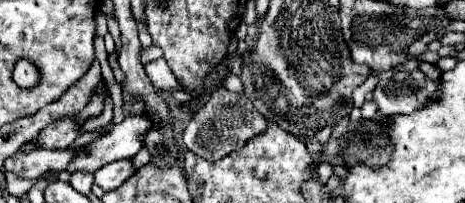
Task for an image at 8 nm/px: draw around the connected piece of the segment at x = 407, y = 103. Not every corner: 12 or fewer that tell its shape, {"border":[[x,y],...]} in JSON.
{"border":[[419,68],[379,82],[373,102],[387,116],[411,114],[437,96]]}

